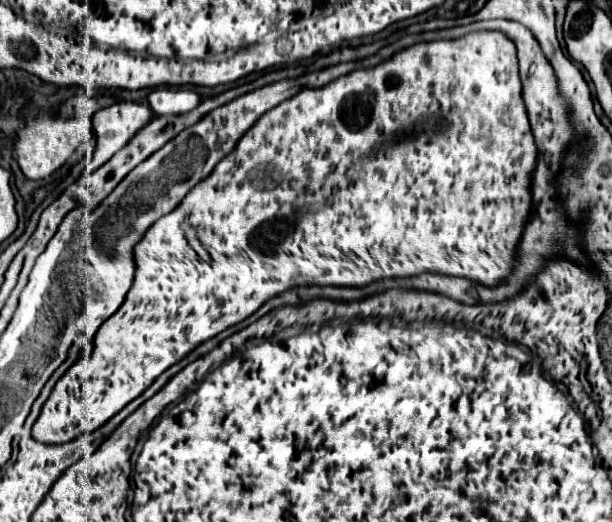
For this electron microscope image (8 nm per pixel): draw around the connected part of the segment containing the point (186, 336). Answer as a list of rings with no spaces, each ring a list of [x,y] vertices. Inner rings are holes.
[[[480,30],[480,32],[470,32],[470,34],[464,34],[460,38],[454,38],[454,40],[432,40],[432,42],[420,42],[420,44],[412,44],[400,52],[396,52],[392,58],[388,58],[386,62],[380,62],[378,66],[374,66],[372,70],[354,70],[350,74],[346,74],[346,78],[338,78],[334,82],[330,82],[330,86],[322,86],[322,90],[304,90],[304,92],[298,92],[294,98],[282,102],[282,106],[276,106],[274,110],[270,110],[270,114],[264,114],[240,140],[238,140],[238,146],[234,148],[234,154],[228,154],[222,162],[218,162],[218,166],[214,168],[214,172],[210,176],[204,178],[204,182],[198,182],[198,186],[194,186],[186,196],[184,200],[176,206],[174,212],[166,214],[164,218],[160,218],[158,222],[154,222],[154,226],[150,226],[150,230],[146,230],[146,234],[142,236],[142,240],[136,244],[136,250],[134,250],[134,260],[136,260],[136,278],[134,278],[134,284],[130,288],[130,292],[126,294],[126,300],[124,304],[114,312],[114,318],[108,318],[96,338],[94,338],[94,352],[90,356],[90,360],[82,360],[82,362],[76,362],[66,374],[64,378],[60,378],[60,382],[56,384],[56,388],[52,390],[52,398],[48,402],[52,402],[52,410],[60,410],[64,414],[60,416],[54,416],[54,418],[46,418],[44,416],[44,410],[46,410],[46,404],[42,406],[40,410],[40,416],[36,420],[36,424],[32,426],[32,438],[36,442],[42,442],[42,444],[64,444],[64,442],[70,442],[74,438],[78,438],[80,434],[86,434],[86,432],[94,432],[98,430],[102,424],[106,424],[114,414],[118,414],[128,402],[132,402],[134,398],[138,398],[164,370],[168,370],[172,364],[180,362],[188,352],[192,352],[198,344],[214,338],[216,334],[220,334],[222,330],[246,320],[250,314],[254,314],[264,302],[268,302],[270,298],[282,294],[284,290],[290,290],[290,288],[298,288],[298,286],[352,286],[352,288],[362,288],[362,282],[366,282],[366,286],[370,284],[370,278],[378,278],[378,280],[384,280],[384,278],[406,278],[406,274],[424,274],[424,272],[430,272],[430,274],[442,274],[442,276],[458,276],[458,278],[468,278],[472,282],[478,282],[482,286],[498,286],[500,282],[504,282],[504,278],[508,274],[512,274],[514,266],[516,266],[516,248],[520,244],[520,238],[522,238],[522,232],[528,224],[528,216],[530,216],[530,208],[532,208],[532,190],[530,190],[530,180],[532,180],[532,174],[536,170],[536,156],[538,152],[534,150],[534,138],[532,138],[532,130],[530,130],[530,120],[528,120],[528,114],[526,114],[526,108],[524,108],[524,102],[522,102],[522,82],[520,82],[520,74],[518,74],[518,58],[516,58],[516,46],[514,42],[510,42],[510,38],[506,38],[506,34],[502,32],[496,32],[496,30]],[[388,94],[398,94],[402,96],[402,100],[394,100],[394,98],[386,98]]]

